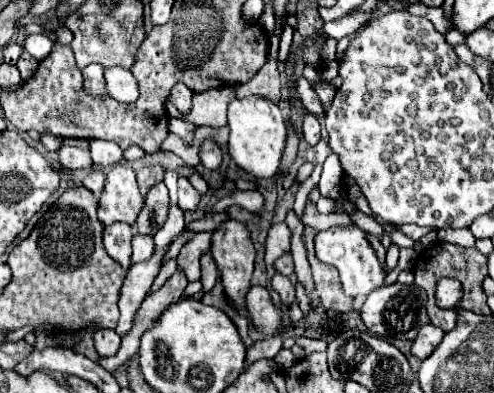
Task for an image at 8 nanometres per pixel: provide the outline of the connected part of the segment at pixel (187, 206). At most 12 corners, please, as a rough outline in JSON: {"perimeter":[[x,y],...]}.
{"perimeter":[[178,178],[178,206],[194,210],[200,194],[188,182]]}

